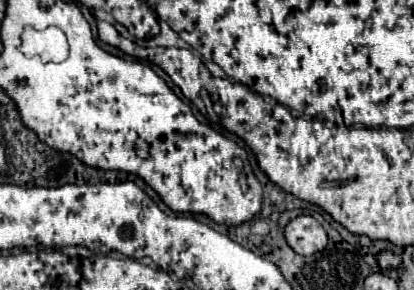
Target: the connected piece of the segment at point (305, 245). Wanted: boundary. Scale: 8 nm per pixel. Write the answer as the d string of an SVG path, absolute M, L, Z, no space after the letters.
M299 215L289 221L285 227L285 237L291 249L299 255L313 255L323 251L327 245L325 229L311 215Z

